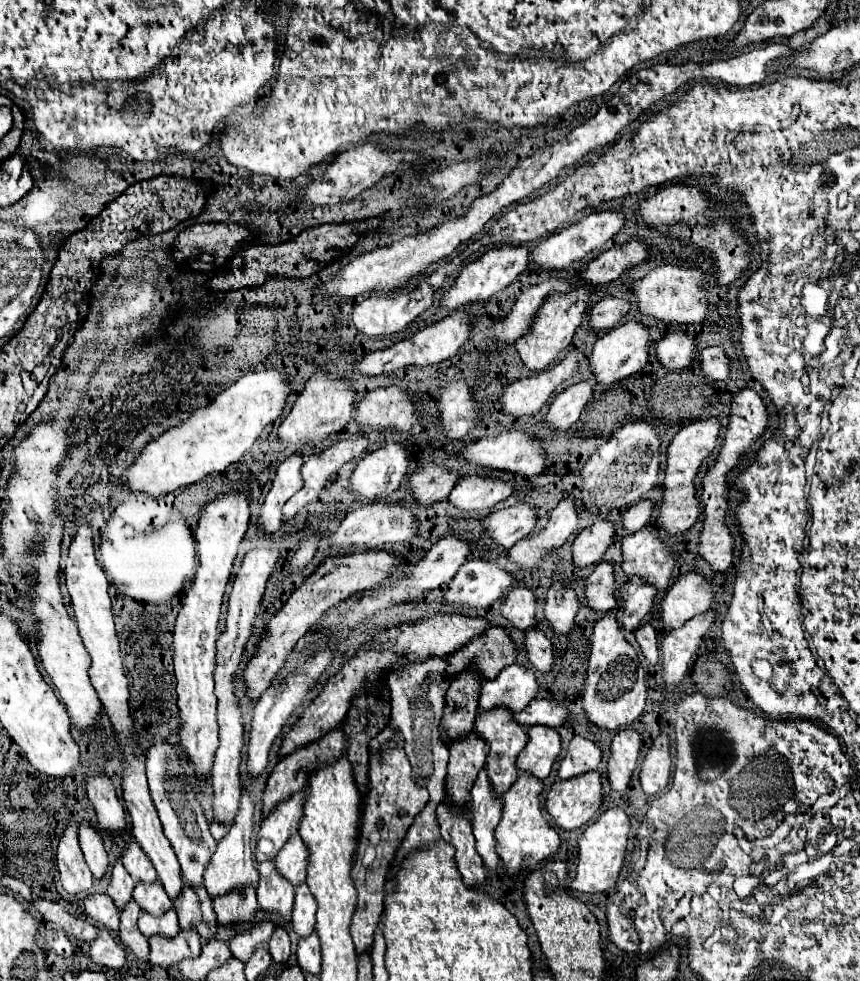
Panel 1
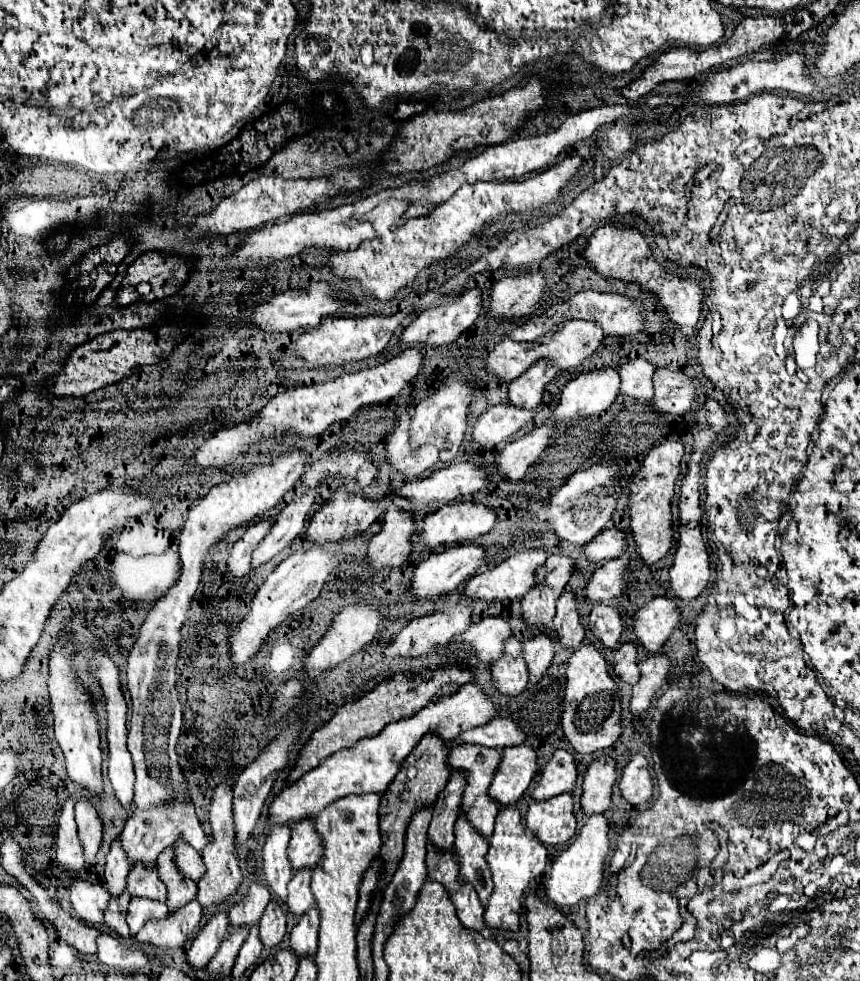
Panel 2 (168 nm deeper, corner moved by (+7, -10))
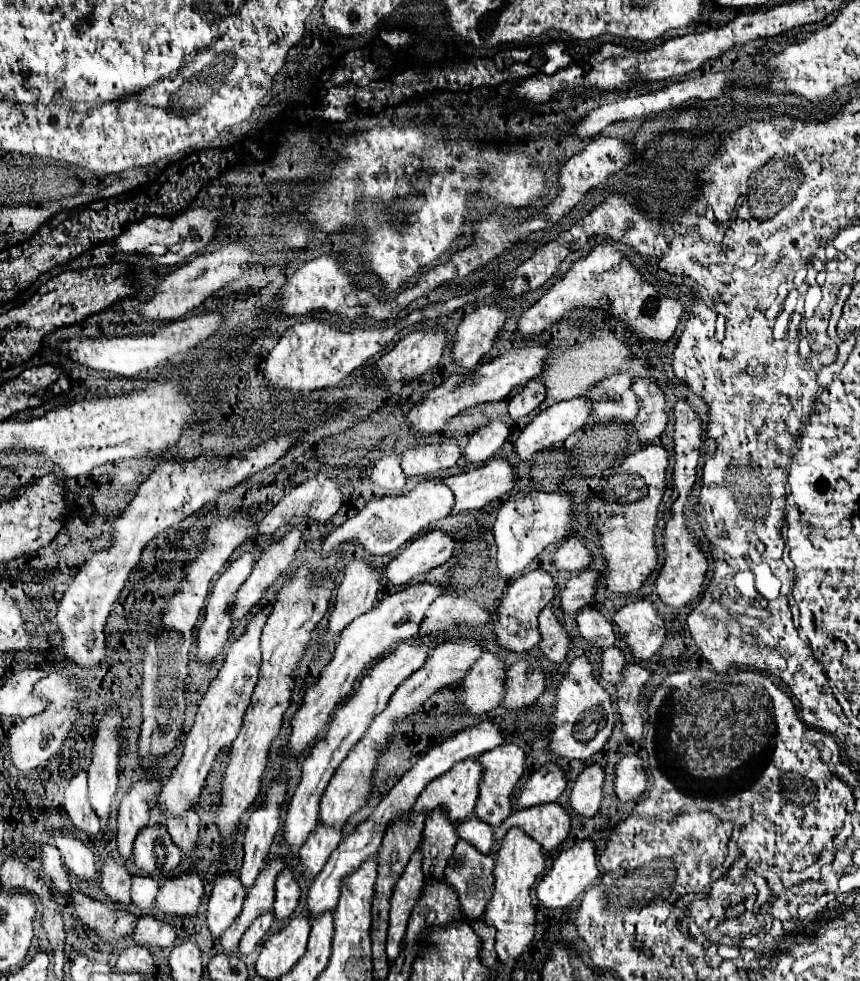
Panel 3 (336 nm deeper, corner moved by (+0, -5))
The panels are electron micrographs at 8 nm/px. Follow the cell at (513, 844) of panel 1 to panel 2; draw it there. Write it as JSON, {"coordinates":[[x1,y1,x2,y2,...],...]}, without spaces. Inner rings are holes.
{"coordinates":[[516,804,500,808,500,812,496,816,494,834,490,836,490,848,486,854,486,862,492,870,494,892,488,900,488,906,484,912,484,922,494,928,516,930,518,920,520,920,520,912,522,912,522,902,520,902,522,894,528,888,530,880,538,878,544,872,546,862,548,862,546,846,536,836,528,834,526,826,522,824,520,810]]}

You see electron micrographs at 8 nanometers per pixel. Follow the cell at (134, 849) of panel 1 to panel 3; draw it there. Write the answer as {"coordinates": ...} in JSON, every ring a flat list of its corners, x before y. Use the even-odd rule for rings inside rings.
{"coordinates":[[271,607,257,613,249,621,243,635,229,647,229,653,225,655,225,663,223,663,219,675,211,681,211,687,209,687,209,691,207,691,207,695,199,707,199,713,195,717,195,725,191,727,191,731,185,737,183,759,173,769,173,773,165,779,163,793,159,797,159,801,165,803,165,811,153,809,153,813,151,813,153,821,165,823,165,817,169,817,169,815,185,815,189,809,189,803,197,801,199,791,205,785,207,773,213,767,217,753,223,748,230,748,231,743,235,741,235,737,243,725,245,711,251,703,253,689,257,685,257,673,261,667,259,637,261,637,261,629,263,629,269,615,271,615]]}

